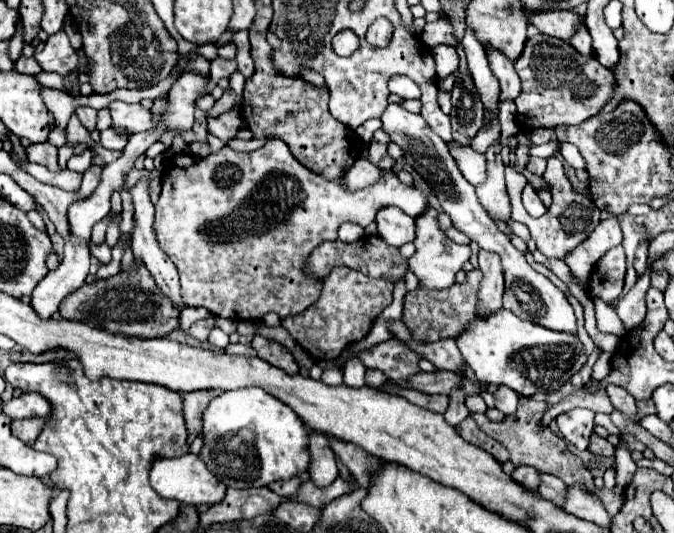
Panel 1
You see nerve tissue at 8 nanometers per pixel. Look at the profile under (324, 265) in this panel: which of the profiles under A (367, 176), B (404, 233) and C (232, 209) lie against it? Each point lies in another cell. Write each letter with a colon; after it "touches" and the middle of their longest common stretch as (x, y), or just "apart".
A: apart
B: touches (387, 242)
C: touches (308, 257)

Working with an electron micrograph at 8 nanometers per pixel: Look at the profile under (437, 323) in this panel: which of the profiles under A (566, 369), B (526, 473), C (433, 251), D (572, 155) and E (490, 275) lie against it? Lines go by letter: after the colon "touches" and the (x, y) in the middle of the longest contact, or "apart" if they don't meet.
A: touches (465, 327)
B: apart
C: touches (436, 290)
D: apart
E: touches (477, 290)

